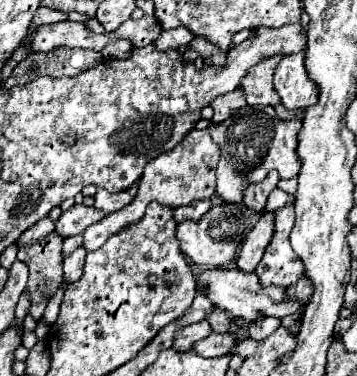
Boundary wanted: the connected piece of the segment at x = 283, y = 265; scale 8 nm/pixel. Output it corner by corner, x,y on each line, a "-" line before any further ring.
291,203
275,211
275,235
267,245
261,263
255,269
261,287
277,285
287,289
289,285
295,285
303,277
303,267
299,265
299,257
295,257
289,245
289,233
293,229
293,221
295,215

